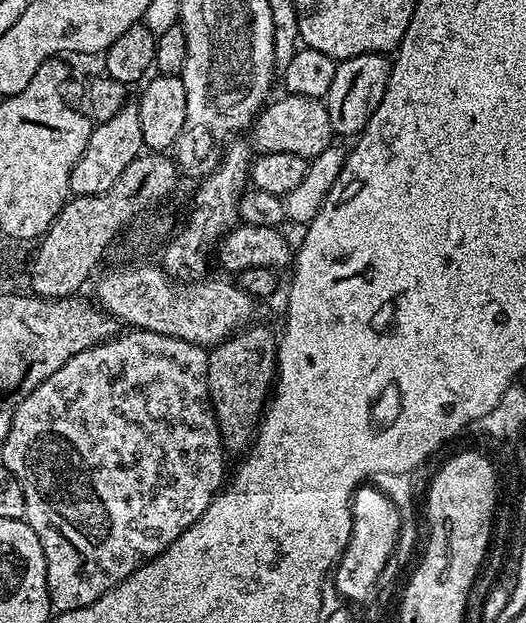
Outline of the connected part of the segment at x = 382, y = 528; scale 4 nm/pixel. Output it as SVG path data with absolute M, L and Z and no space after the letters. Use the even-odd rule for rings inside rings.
M359 485L351 500L353 514L352 534L335 565L332 582L340 595L354 602L364 602L376 592L379 574L393 555L395 542L400 532L400 518L395 506L381 491L372 485Z

